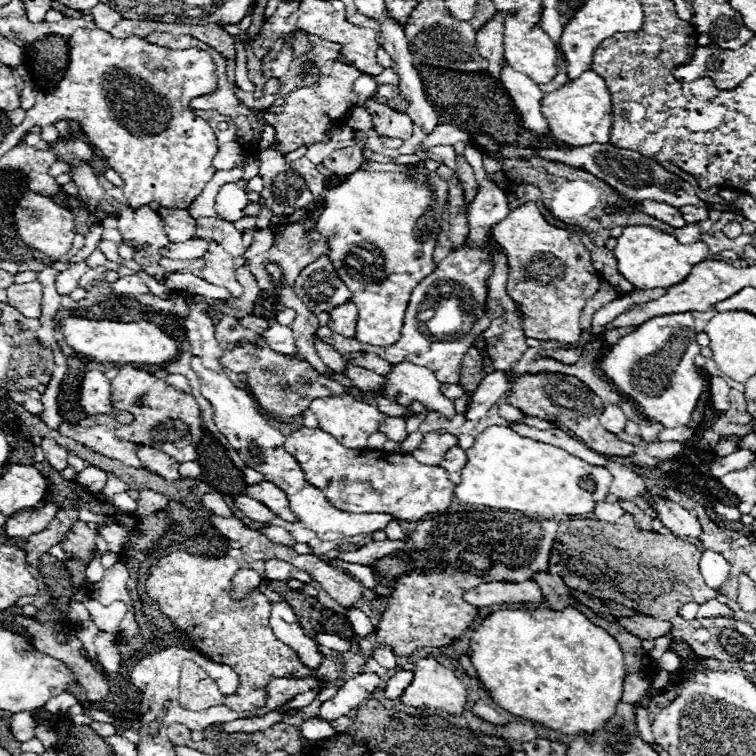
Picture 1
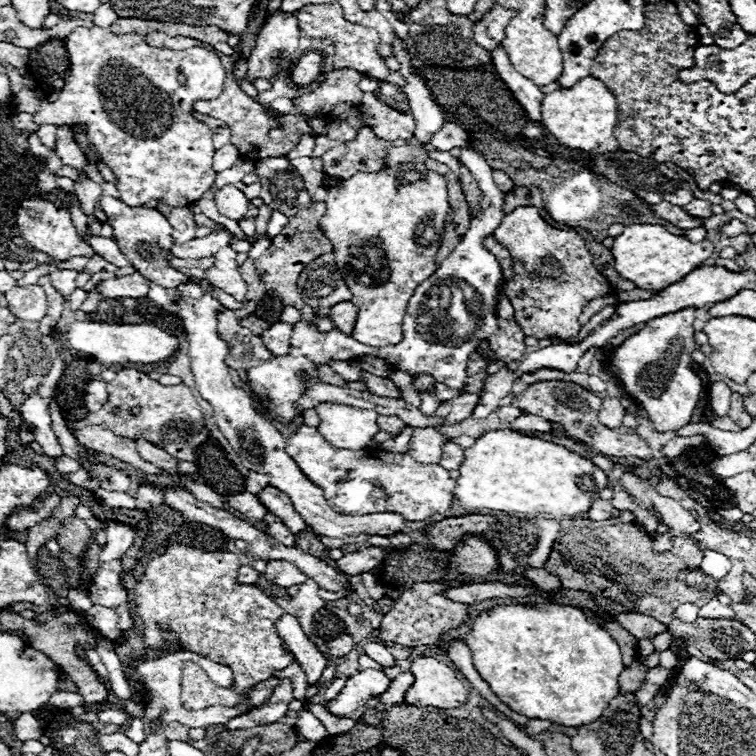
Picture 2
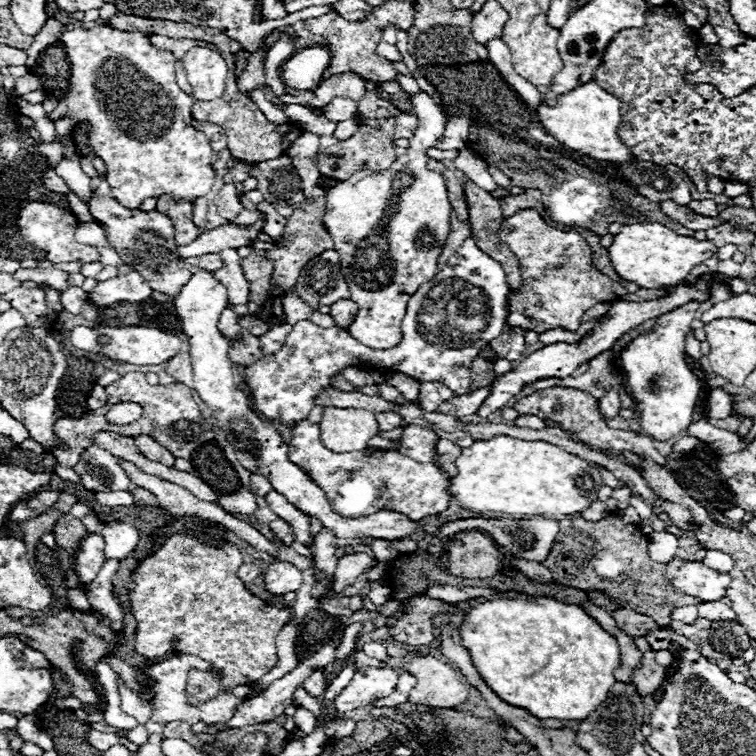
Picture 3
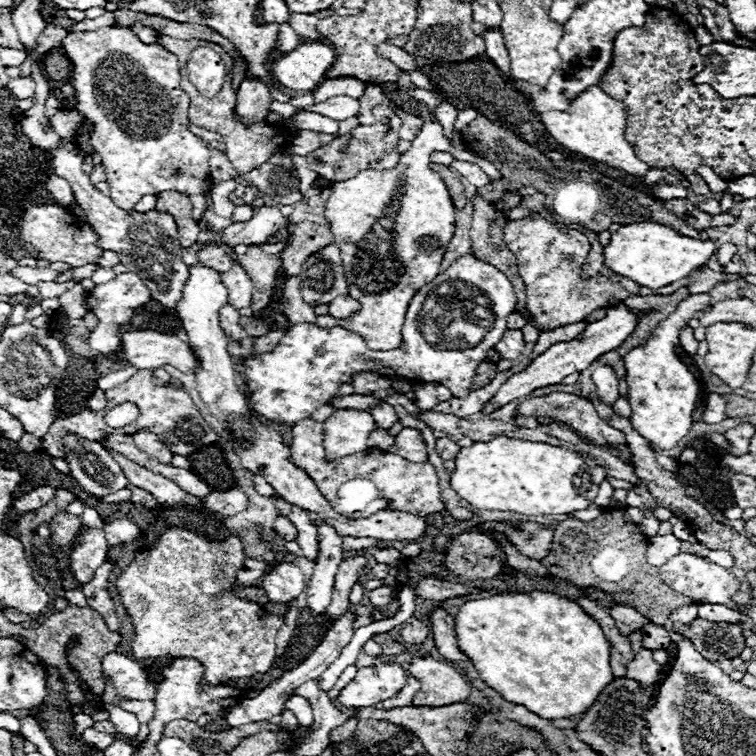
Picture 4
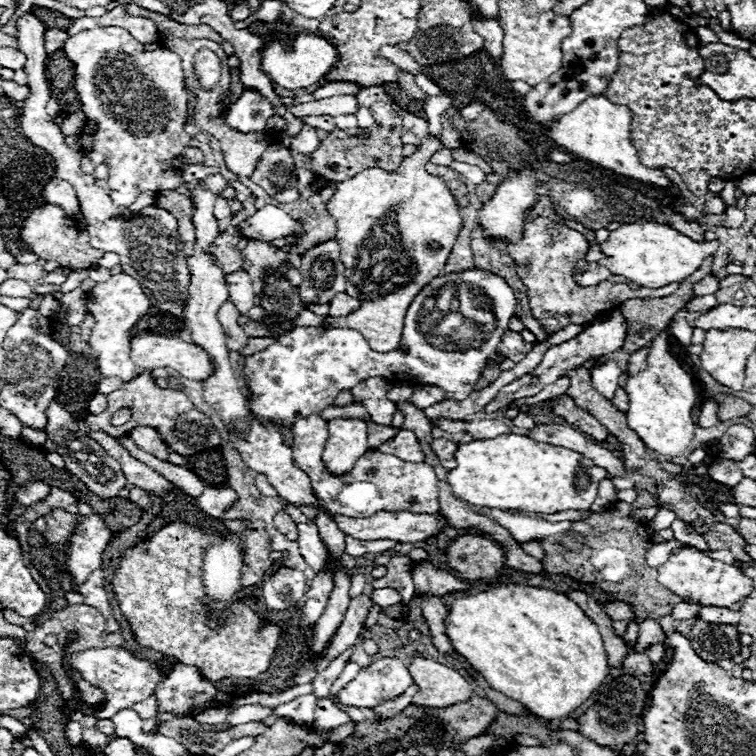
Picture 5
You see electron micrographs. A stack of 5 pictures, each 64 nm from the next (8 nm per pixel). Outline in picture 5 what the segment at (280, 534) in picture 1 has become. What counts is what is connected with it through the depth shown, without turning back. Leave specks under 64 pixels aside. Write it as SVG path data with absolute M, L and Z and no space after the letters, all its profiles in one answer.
M278 512L274 516L274 526L280 534L284 534L288 540L296 540L298 538L298 530L296 530L296 524L292 522L292 518L286 514L286 512Z

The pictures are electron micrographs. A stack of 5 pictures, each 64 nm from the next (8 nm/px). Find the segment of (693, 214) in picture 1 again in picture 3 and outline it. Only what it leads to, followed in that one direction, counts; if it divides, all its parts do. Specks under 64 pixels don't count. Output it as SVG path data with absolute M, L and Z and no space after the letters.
M692 200L688 204L688 208L692 208L694 212L700 212L702 216L718 216L718 210L716 210L716 202L714 200Z

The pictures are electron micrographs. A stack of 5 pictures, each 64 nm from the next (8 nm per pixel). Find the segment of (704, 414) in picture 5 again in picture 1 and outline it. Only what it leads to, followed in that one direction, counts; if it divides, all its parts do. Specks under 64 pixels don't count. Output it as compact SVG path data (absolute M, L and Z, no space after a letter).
M712 376L710 378L710 396L712 396L714 408L720 410L722 414L728 410L728 394L730 394L730 386L720 376Z

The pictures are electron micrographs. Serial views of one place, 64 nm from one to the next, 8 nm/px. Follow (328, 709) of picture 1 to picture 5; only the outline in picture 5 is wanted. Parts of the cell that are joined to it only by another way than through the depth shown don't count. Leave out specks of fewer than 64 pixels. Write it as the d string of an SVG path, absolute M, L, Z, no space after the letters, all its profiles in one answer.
M380 658L368 668L362 668L352 682L338 692L338 702L356 708L374 708L386 700L400 696L410 684L412 676L398 658Z

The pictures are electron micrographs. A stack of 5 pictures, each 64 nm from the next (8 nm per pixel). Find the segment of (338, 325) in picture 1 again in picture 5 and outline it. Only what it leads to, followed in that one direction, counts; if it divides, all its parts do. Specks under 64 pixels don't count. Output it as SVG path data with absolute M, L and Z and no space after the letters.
M346 292L336 294L330 302L330 316L340 318L340 316L348 316L348 312L354 312L356 308L360 308L360 302L352 296L348 296Z

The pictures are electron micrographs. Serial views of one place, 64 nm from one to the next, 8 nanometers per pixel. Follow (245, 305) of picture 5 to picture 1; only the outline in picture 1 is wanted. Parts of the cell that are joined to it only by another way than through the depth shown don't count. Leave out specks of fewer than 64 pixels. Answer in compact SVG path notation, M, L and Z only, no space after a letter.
M212 240L206 256L206 266L200 270L202 278L210 284L216 286L224 286L226 290L230 290L234 296L242 294L242 286L236 282L236 270L234 270L234 258Z

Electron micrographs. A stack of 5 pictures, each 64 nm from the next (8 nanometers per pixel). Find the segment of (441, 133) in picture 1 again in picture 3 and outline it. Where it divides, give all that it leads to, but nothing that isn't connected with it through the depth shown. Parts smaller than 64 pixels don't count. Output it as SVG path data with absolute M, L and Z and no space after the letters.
M456 116L446 122L446 130L442 134L442 140L436 144L440 150L460 150L466 146L468 140L468 128L470 120L466 116Z

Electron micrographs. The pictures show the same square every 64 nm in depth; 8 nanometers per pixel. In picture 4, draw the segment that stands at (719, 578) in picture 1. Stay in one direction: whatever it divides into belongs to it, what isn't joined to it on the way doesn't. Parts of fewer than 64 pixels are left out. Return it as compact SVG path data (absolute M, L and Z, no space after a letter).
M710 550L706 560L712 562L712 564L720 564L724 568L732 568L734 566L734 558L726 550Z

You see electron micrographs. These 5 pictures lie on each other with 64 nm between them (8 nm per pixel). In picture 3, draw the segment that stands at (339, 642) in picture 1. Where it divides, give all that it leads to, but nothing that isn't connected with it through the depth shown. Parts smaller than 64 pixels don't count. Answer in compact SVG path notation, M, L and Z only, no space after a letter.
M358 622L346 627L344 636L337 646L336 657L334 658L334 661L324 668L324 674L330 674L335 665L351 653L355 646L355 638L361 629L361 626L362 624Z

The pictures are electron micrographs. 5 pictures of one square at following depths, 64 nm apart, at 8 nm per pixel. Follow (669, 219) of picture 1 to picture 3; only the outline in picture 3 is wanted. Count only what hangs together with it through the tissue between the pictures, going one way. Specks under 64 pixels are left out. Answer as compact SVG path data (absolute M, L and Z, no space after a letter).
M672 200L660 202L660 210L662 210L668 218L680 222L682 226L686 226L686 228L690 228L690 230L708 230L708 228L714 228L714 226L720 224L718 218L700 216L700 214L692 212L688 206L678 206L678 204L674 204Z

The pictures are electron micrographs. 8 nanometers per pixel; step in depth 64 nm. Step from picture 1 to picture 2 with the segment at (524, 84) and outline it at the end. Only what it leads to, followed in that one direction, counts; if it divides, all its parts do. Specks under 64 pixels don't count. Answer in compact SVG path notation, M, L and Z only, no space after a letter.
M498 46L494 50L494 68L496 68L498 76L504 80L504 84L508 84L508 88L512 88L512 94L516 96L518 104L524 108L530 122L542 124L540 104L542 104L544 94L540 92L540 88L532 80L524 78L520 72L514 70L514 66L510 64L508 54L504 52L502 46Z

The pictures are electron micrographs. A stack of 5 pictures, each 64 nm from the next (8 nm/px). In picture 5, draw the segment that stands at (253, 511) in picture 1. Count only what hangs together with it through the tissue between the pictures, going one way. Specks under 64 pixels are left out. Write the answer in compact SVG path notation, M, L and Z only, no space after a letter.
M206 488L198 496L198 506L214 518L222 518L224 510L230 508L236 500L238 500L238 494L232 488Z

